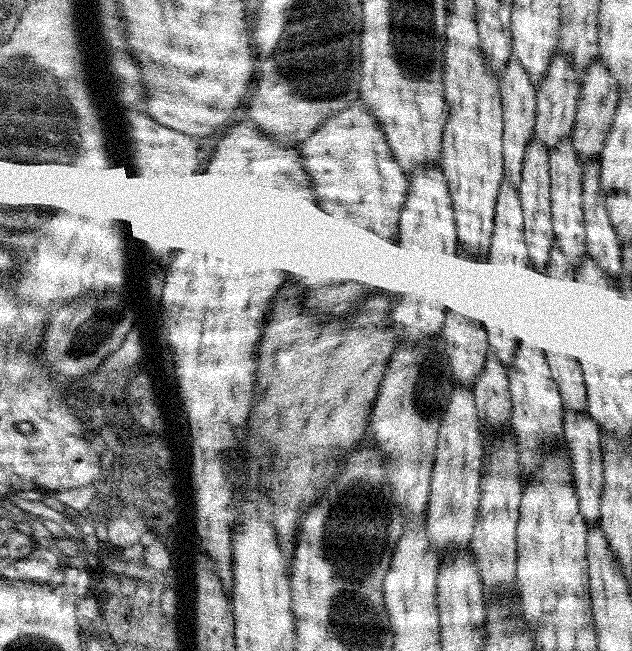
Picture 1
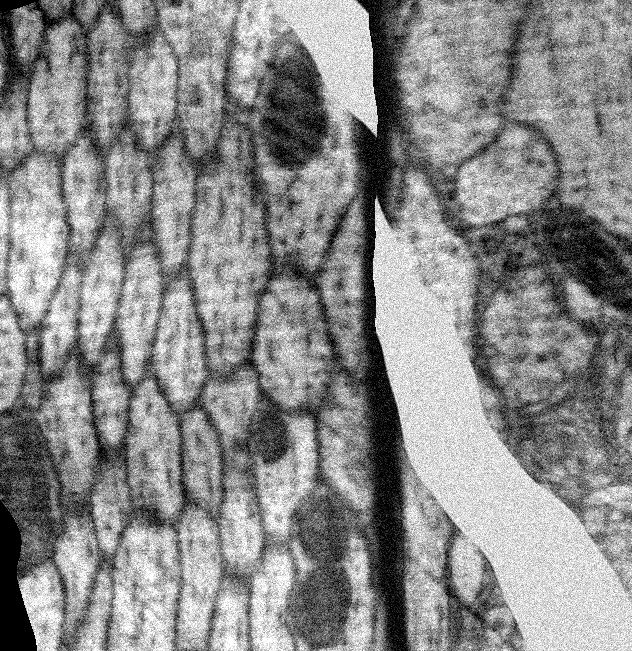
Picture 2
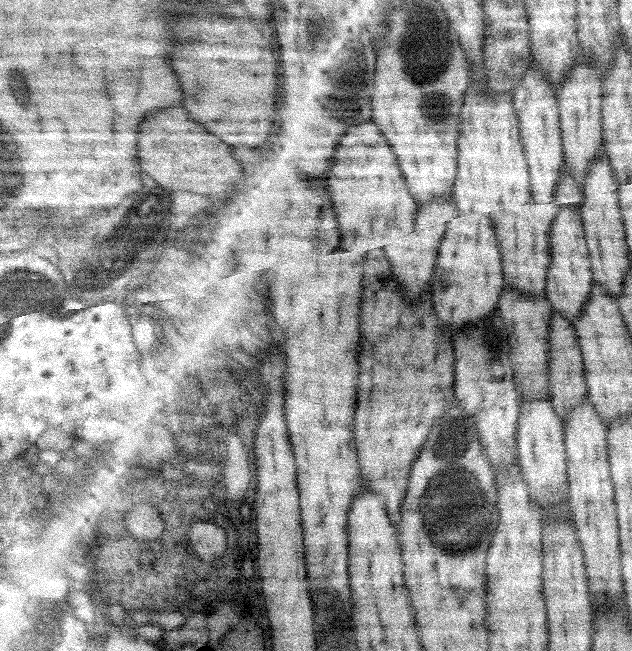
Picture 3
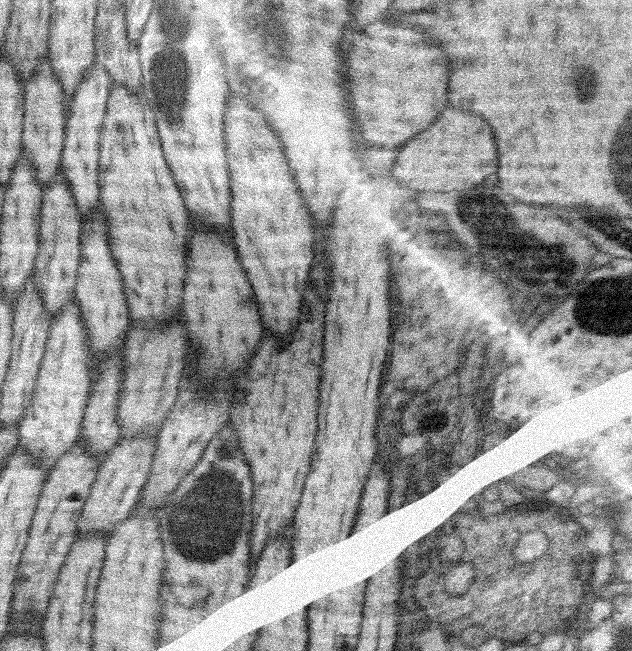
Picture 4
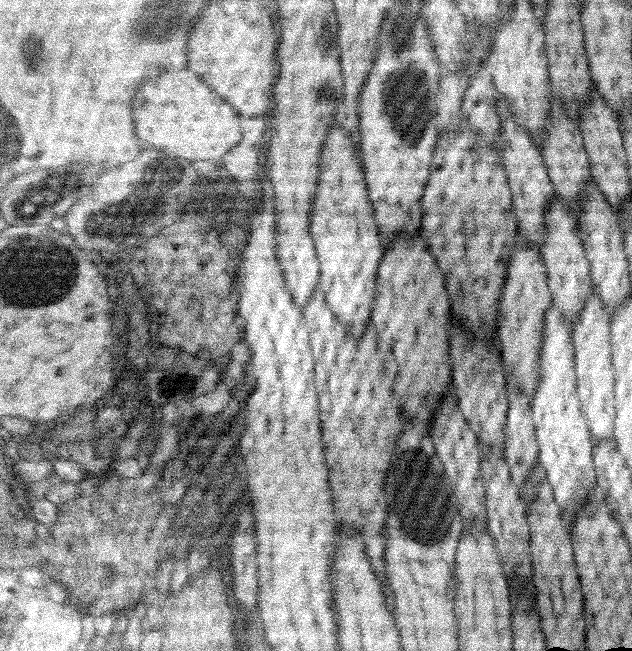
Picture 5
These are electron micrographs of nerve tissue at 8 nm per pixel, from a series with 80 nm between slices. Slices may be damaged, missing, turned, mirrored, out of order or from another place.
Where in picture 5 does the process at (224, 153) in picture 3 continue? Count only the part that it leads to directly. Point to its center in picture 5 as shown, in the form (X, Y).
(178, 115)

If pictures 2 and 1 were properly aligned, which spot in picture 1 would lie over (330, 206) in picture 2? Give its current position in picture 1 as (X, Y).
(390, 130)

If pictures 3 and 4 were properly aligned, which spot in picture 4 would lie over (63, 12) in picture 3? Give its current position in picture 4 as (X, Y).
(539, 18)

